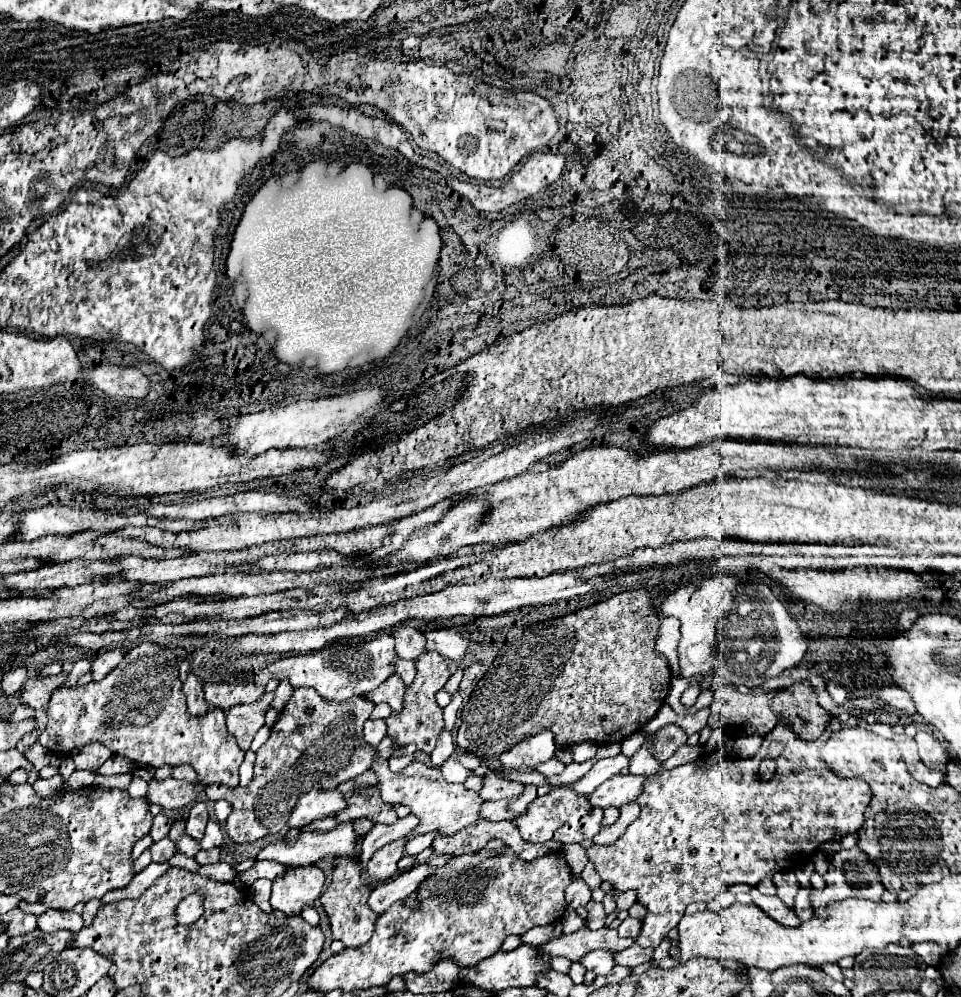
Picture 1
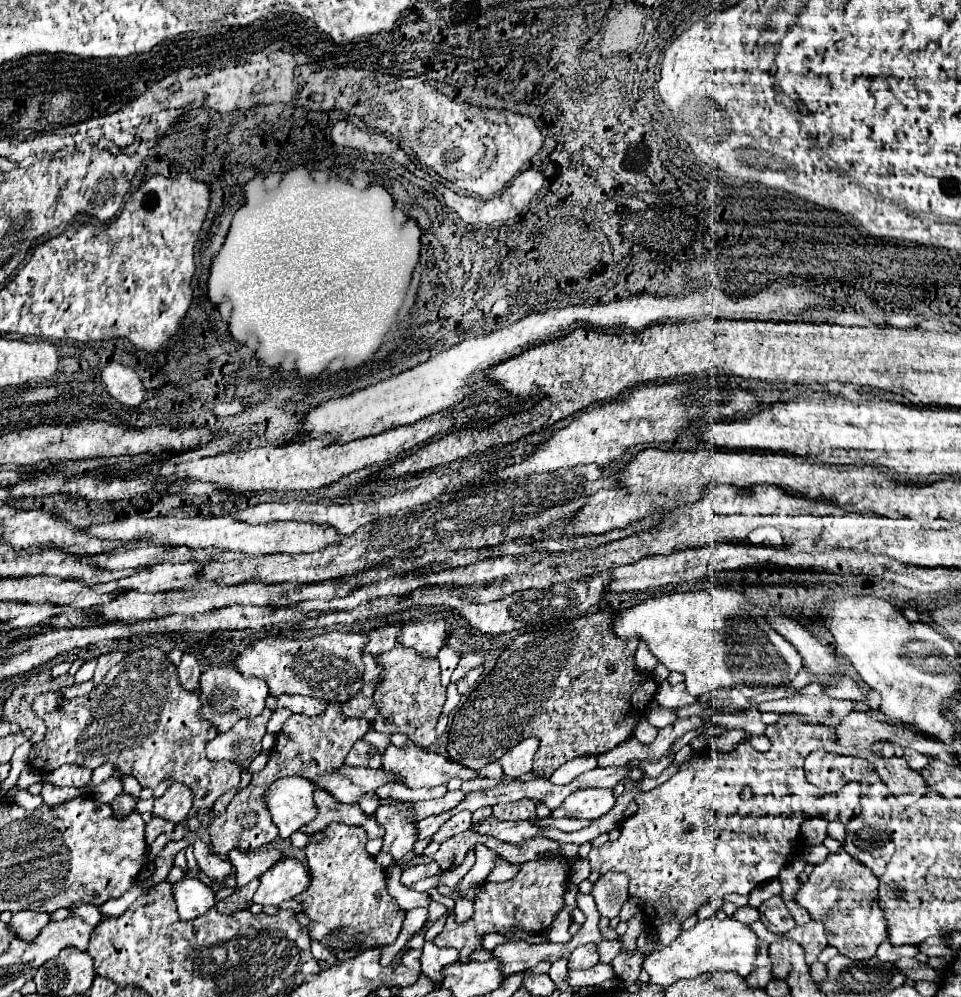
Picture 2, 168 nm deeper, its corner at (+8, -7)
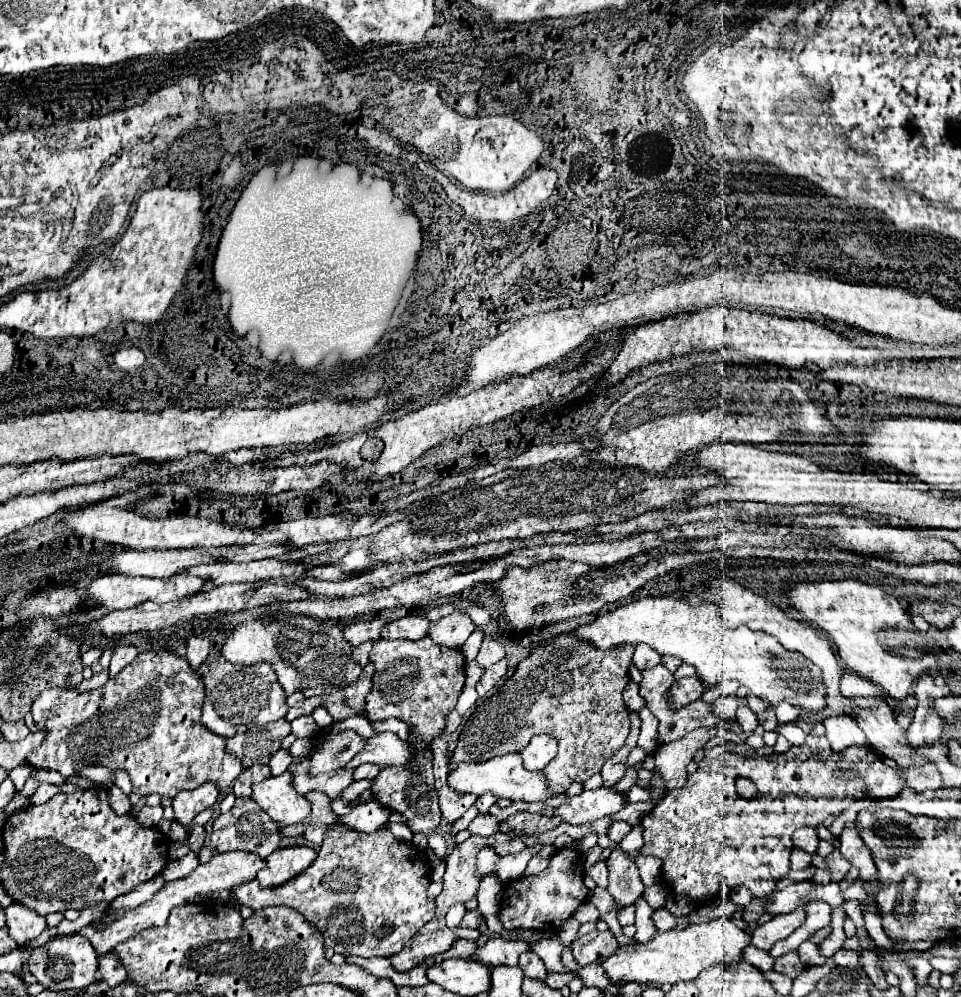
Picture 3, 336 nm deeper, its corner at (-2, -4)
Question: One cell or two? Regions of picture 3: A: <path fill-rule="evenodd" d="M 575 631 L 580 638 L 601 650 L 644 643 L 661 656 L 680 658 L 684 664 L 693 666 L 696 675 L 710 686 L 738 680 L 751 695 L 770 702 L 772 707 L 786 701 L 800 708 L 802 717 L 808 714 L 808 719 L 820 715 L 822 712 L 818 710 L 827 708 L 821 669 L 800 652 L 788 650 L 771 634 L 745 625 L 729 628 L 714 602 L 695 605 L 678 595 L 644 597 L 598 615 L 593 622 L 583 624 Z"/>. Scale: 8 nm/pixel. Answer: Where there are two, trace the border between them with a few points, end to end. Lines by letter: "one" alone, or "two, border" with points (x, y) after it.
A: one

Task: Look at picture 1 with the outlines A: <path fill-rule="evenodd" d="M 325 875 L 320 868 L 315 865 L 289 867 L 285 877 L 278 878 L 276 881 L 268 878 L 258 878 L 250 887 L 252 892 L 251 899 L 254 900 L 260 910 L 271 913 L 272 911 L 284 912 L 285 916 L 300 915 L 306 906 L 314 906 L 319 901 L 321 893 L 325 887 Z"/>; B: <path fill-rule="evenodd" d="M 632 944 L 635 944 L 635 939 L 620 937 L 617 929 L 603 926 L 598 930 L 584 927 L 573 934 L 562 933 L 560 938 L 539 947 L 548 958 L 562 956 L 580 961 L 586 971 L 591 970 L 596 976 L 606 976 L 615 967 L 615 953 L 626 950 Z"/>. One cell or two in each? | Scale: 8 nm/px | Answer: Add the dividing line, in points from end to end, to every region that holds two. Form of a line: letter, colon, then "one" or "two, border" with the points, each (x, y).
A: two, border (274, 881), (268, 898), (269, 905), (273, 910)
B: two, border (614, 953), (609, 949), (598, 948), (586, 953), (578, 960)

